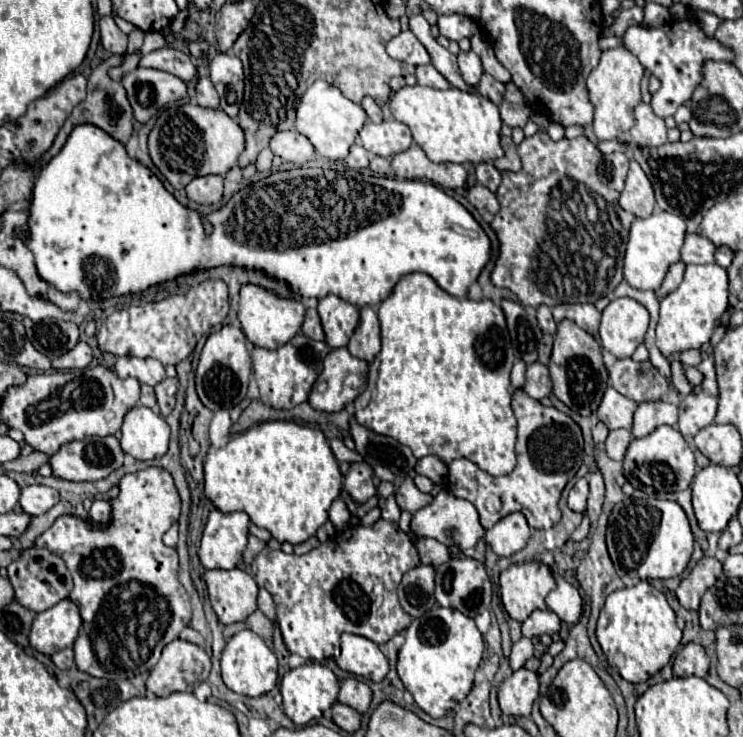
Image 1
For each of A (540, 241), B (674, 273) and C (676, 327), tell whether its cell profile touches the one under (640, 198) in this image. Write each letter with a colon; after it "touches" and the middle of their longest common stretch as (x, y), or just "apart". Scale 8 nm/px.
A: touches (623, 208)
B: apart
C: apart

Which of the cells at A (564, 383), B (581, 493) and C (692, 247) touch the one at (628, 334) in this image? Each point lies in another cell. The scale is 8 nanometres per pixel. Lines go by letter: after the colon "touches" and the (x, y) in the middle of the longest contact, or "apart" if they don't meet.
A: touches (600, 344)
B: apart
C: apart

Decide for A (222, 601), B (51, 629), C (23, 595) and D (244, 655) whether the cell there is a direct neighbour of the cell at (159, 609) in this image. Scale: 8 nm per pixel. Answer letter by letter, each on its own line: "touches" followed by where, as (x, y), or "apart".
A: apart
B: touches (80, 616)
C: touches (63, 561)
D: apart

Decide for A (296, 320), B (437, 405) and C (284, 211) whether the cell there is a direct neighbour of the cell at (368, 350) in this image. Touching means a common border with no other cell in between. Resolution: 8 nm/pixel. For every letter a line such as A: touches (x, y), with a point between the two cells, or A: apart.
A: apart
B: touches (380, 330)
C: touches (367, 305)

